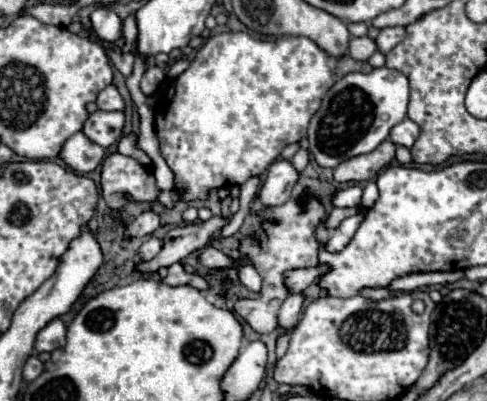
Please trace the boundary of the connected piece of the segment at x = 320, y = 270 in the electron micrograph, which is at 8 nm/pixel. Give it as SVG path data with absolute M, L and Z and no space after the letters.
M318 264L318 266L310 268L310 270L294 270L294 274L290 274L290 292L306 290L312 282L320 280L328 272L330 272L328 264Z

